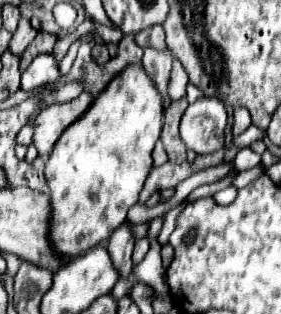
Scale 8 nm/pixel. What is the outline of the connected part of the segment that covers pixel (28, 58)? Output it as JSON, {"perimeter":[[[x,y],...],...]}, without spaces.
{"perimeter":[[[38,36],[38,38],[26,48],[26,52],[22,54],[22,58],[20,58],[20,72],[24,72],[38,54],[50,54],[50,52],[52,52],[52,46],[54,46],[54,38],[52,38],[52,36]]]}

